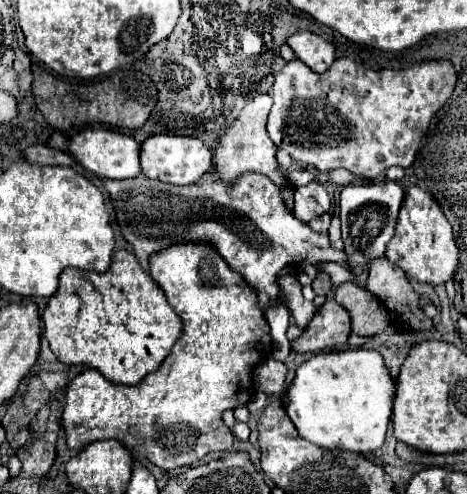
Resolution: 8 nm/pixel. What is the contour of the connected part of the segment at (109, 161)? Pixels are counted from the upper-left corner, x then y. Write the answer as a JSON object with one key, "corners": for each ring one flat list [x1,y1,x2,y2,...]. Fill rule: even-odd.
{"corners":[[88,128,78,134,74,134,68,144,66,152,76,160,76,164,98,178,110,178,110,180,124,180,134,178,140,174,140,162,138,162,138,150,140,144,126,134,120,134,110,128]]}

